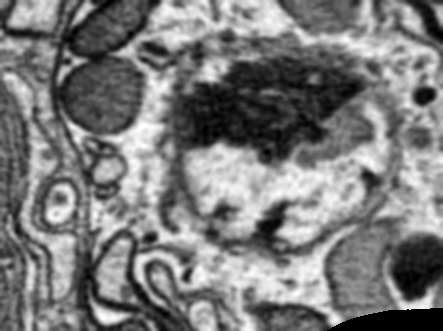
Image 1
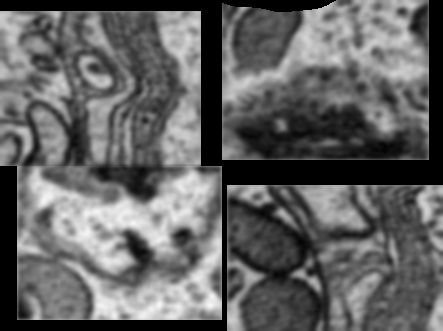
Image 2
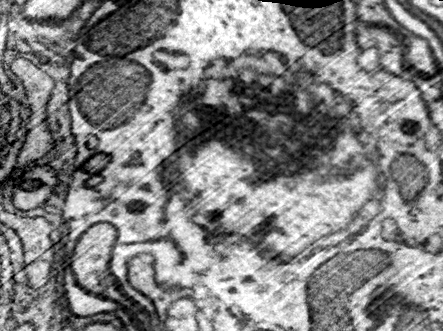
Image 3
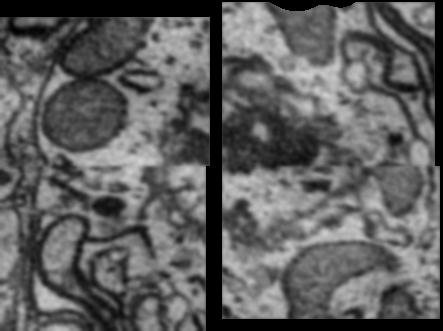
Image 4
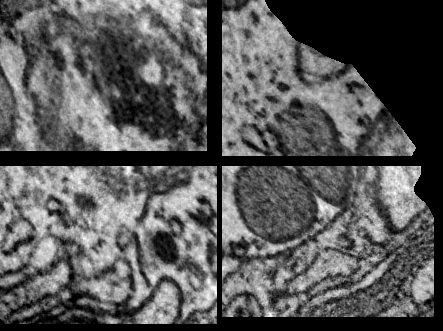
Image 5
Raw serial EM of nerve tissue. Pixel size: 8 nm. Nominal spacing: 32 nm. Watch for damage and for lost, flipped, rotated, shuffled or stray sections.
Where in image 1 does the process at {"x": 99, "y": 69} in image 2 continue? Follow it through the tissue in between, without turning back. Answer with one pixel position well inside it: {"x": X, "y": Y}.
{"x": 61, "y": 206}

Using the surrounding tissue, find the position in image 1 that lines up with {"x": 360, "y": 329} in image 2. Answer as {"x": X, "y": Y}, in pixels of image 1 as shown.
{"x": 27, "y": 128}

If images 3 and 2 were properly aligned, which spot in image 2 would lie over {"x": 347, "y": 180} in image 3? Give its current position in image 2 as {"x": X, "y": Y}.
{"x": 57, "y": 185}

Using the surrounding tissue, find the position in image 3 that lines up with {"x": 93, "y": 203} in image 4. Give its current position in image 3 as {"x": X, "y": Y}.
{"x": 122, "y": 206}

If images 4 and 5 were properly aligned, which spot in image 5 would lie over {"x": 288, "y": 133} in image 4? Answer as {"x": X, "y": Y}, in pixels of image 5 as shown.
{"x": 136, "y": 45}

